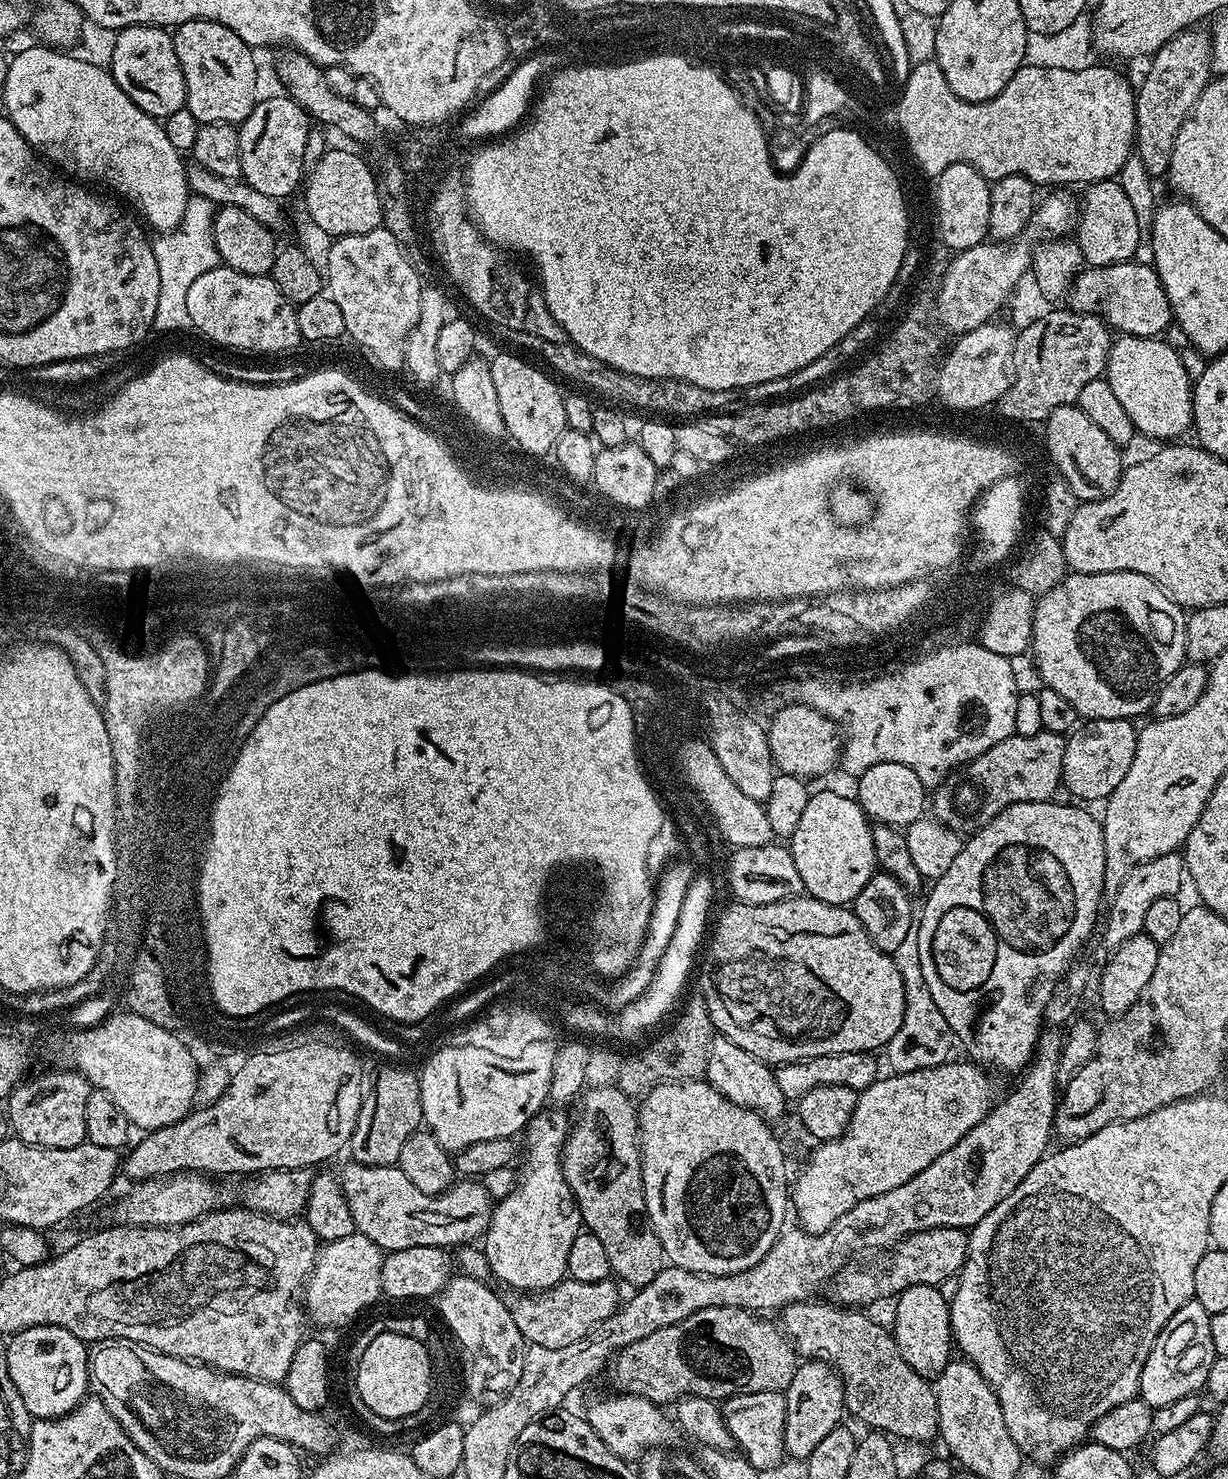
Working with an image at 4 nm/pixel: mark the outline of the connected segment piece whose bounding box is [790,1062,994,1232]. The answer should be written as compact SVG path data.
M945 1062L912 1073L881 1075L857 1095L852 1117L844 1133L833 1140L817 1143L808 1165L797 1176L795 1173L790 1188L790 1204L794 1216L796 1212L800 1219L797 1220L799 1227L805 1232L830 1230L830 1226L834 1226L842 1214L854 1210L858 1202L886 1194L886 1190L894 1190L894 1186L910 1182L910 1178L926 1170L926 1166L930 1166L938 1154L946 1154L950 1146L958 1143L967 1132L974 1130L974 1126L978 1126L978 1122L988 1117L994 1103L992 1092L988 1089L989 1073L976 1062L952 1063Z

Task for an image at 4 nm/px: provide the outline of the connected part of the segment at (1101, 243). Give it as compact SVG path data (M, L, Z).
M1115 179L1099 180L1096 184L1087 185L1084 201L1078 204L1078 219L1074 224L1074 239L1082 250L1085 265L1101 268L1111 264L1123 264L1131 261L1136 255L1142 239L1138 230L1138 214L1134 214L1134 206L1130 206L1130 198L1126 198L1126 190Z

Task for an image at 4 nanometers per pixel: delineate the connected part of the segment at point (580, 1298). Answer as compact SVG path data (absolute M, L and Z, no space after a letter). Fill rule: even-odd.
M565 1278L559 1280L553 1288L544 1288L540 1292L521 1294L516 1290L508 1290L503 1293L502 1299L510 1310L510 1318L514 1318L518 1330L522 1330L529 1345L557 1348L578 1342L583 1336L588 1336L594 1326L613 1316L622 1300L622 1296L616 1293L615 1286L617 1287L611 1279L578 1282Z

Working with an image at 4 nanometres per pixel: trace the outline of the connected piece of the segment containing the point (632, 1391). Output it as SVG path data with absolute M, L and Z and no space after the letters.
M710 1306L706 1310L690 1314L690 1318L682 1318L682 1322L674 1322L674 1326L654 1330L654 1334L646 1334L646 1338L616 1353L607 1369L608 1376L616 1387L613 1389L620 1394L644 1396L650 1402L661 1406L671 1405L675 1401L683 1400L685 1396L723 1402L731 1396L742 1394L784 1392L796 1373L798 1353L783 1331L776 1324L774 1326L764 1319L768 1318L747 1312L744 1308Z

